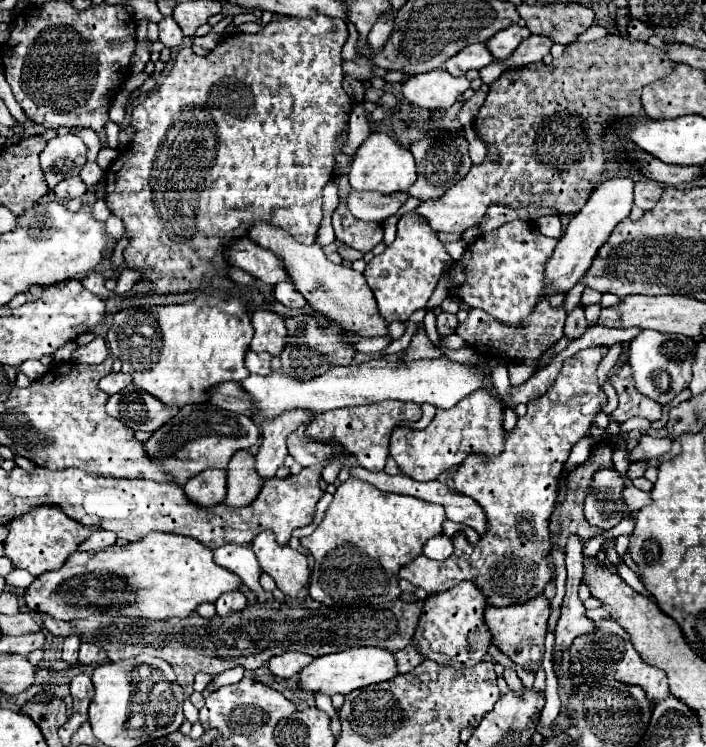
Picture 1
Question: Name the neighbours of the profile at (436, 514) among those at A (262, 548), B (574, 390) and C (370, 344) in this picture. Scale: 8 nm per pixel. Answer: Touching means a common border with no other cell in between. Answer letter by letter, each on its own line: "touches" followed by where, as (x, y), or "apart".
A: touches (309, 576)
B: touches (407, 564)
C: apart

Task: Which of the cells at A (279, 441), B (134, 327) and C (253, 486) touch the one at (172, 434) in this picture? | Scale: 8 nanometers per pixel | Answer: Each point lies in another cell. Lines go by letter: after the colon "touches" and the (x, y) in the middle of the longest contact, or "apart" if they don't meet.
A: touches (259, 439)
B: touches (193, 403)
C: touches (234, 453)

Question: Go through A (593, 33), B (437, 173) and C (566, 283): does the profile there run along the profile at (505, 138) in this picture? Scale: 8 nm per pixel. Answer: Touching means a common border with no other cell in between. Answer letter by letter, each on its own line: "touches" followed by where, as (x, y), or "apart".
A: touches (593, 40)
B: touches (449, 186)
C: touches (584, 202)

